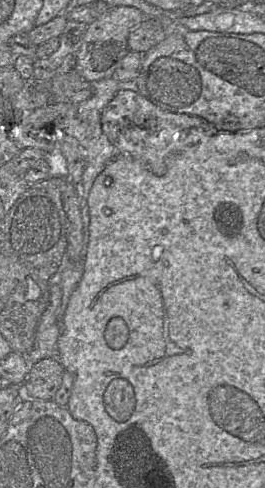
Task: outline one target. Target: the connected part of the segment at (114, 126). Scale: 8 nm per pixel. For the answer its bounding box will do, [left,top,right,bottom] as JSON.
[101,89,218,176]

